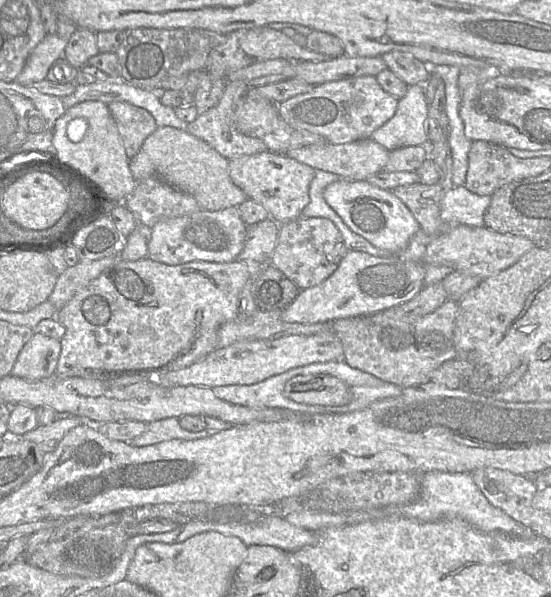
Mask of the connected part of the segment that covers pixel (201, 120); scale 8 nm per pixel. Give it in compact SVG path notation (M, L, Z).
M229 82L214 107L205 113L197 114L197 117L187 124L186 131L211 146L216 152L226 159L244 155L254 155L267 150L263 141L255 137L249 137L239 132L234 124L234 114L240 106L240 100L245 96L248 87L244 82Z

